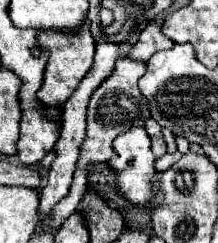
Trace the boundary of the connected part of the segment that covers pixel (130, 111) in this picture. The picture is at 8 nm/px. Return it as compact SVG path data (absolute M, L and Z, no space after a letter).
M124 56L118 58L116 66L114 66L114 74L110 74L110 78L106 78L106 82L102 82L102 86L98 86L90 98L90 106L88 106L88 136L80 146L80 160L78 160L78 168L74 172L74 180L70 186L70 194L54 208L52 216L54 216L54 226L60 226L78 206L82 192L86 188L86 178L88 178L88 166L92 162L102 162L106 164L112 158L112 142L118 134L126 132L132 126L144 126L144 122L150 118L150 110L146 106L146 98L142 98L142 92L138 88L138 78L146 72L146 64L144 62L134 62L132 58Z

